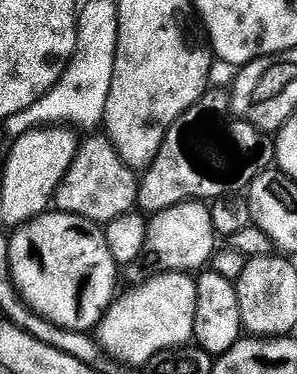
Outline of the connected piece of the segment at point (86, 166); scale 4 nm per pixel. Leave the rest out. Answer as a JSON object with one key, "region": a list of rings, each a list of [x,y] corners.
{"region":[[[77,150],[70,169],[64,174],[54,196],[57,212],[76,215],[82,221],[106,225],[118,217],[129,214],[138,203],[138,177],[131,168],[125,166],[116,151],[110,157],[112,161],[100,159],[100,155],[83,155]]]}

